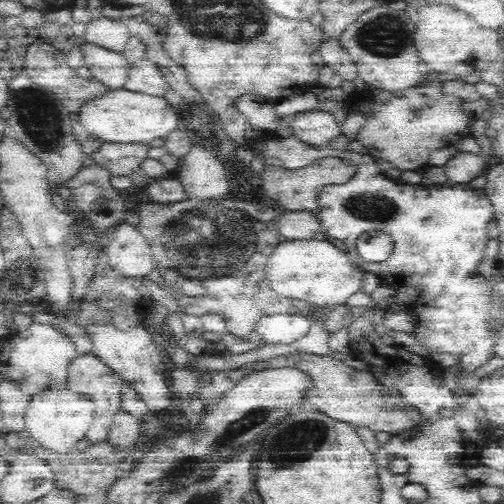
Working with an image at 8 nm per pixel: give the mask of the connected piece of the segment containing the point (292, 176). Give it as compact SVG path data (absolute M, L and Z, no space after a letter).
M336 155L316 160L310 166L294 172L283 172L276 168L265 168L261 184L268 198L276 200L280 211L306 211L319 216L318 195L323 186L345 184L357 172L356 164L349 159L341 159Z

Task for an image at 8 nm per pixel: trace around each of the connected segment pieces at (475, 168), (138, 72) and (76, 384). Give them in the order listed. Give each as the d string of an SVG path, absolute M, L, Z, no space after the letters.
M458 152L449 162L443 166L445 176L449 184L466 185L482 175L488 163L484 158L472 153Z
M142 58L136 64L131 65L122 88L130 92L165 98L169 86L164 75L151 61L148 58Z
M91 353L79 354L71 360L67 372L66 388L69 392L88 397L94 403L92 424L85 436L90 445L96 447L97 444L109 440L112 421L121 406L121 394L124 384L125 382L113 370L102 364L102 361Z

